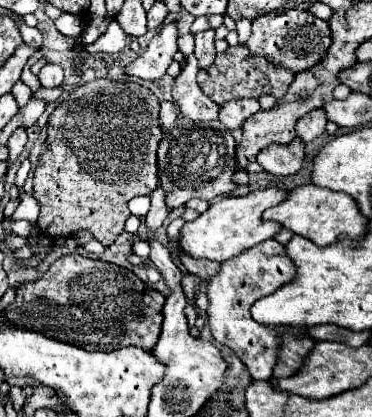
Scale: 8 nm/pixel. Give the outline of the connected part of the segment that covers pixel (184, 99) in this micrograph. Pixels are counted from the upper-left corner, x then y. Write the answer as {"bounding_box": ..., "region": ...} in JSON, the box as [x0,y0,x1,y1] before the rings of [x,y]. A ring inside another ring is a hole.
{"bounding_box":[173,55,219,121],"region":[[[193,55],[187,57],[187,65],[179,73],[173,85],[173,103],[179,105],[183,117],[191,121],[215,121],[219,113],[219,105],[205,97],[205,93],[197,85],[197,59]]]}

